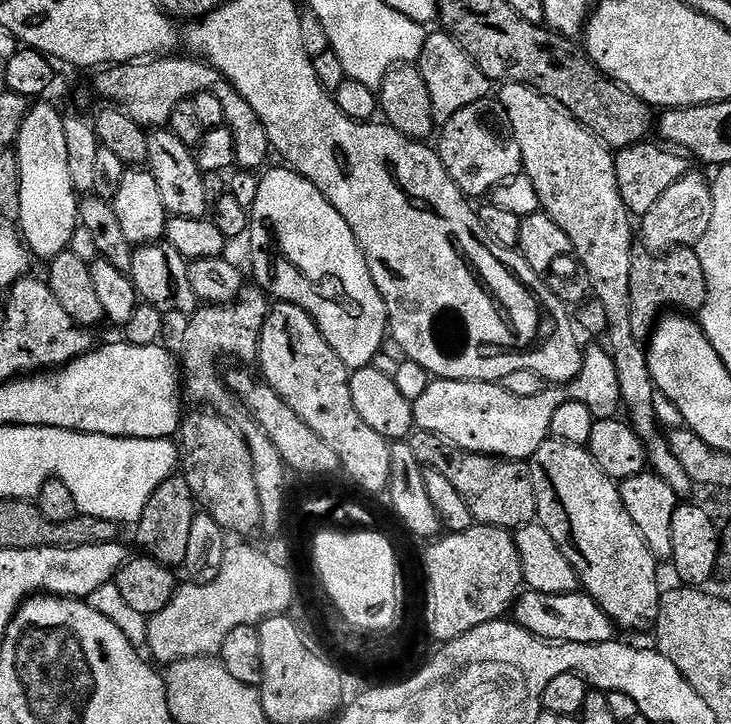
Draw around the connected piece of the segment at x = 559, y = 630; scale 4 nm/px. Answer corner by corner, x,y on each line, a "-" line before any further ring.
531,590
521,591
514,605
515,623
527,632
549,642
562,644
605,644
614,639
614,625
609,616
583,591
566,594
542,594

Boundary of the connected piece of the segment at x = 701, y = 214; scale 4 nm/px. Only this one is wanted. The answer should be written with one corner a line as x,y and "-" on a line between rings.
696,170
678,178
654,206
642,217
638,232
644,235
643,247
653,254
667,254
676,248
691,248
710,230
710,218
714,218
714,198
709,177
699,176

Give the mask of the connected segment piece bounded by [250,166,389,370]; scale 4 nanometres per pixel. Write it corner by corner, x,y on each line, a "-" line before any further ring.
269,167
259,177
257,197
250,209
252,276
256,279
253,281
273,301
293,304
306,310
306,314
314,318
326,342
330,342
334,354
342,358
349,370
367,368
372,359
382,352
384,341
389,335
386,302
382,302
378,286
374,286
368,260
354,238
354,230
346,226
346,218
342,218
342,214
338,214
338,210
330,206
330,202
320,193
318,186
314,186
314,182
310,182
291,167
283,167

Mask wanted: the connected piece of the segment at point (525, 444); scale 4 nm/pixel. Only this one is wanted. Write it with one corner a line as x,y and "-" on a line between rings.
598,342
589,343
583,349
583,366
573,380
563,385
545,387
537,397
519,398
510,394
503,385
493,381
477,380
441,380
429,381
426,392
413,403
416,428
419,431
434,433
447,440
453,447
466,452
482,453
487,456
497,456
505,460
521,462
531,457
541,448
549,436
553,424
554,413
562,406
562,402
576,401
589,407
596,420
610,420
617,417
614,407
621,405
621,388
618,386
618,374
610,352

